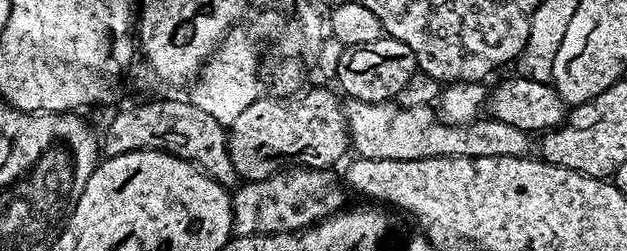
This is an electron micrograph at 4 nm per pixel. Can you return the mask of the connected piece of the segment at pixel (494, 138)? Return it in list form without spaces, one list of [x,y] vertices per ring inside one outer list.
[[[349,100],[344,105],[344,117],[348,120],[351,148],[357,149],[355,152],[366,159],[409,161],[419,157],[526,157],[530,153],[529,134],[491,115],[469,121],[467,125],[449,125],[429,106],[404,109],[391,100]]]

